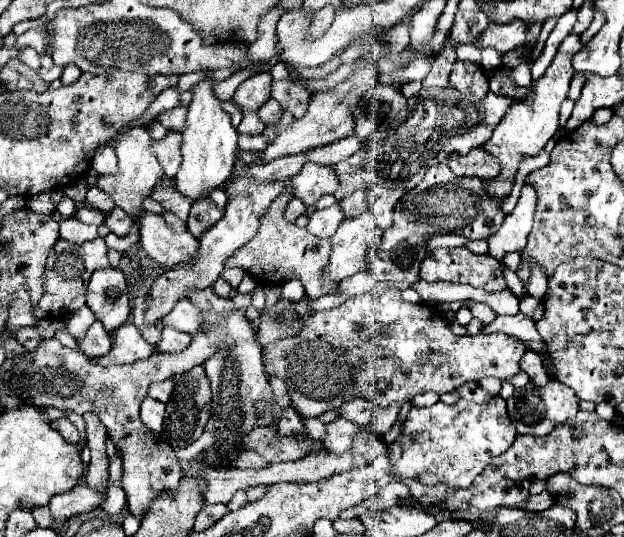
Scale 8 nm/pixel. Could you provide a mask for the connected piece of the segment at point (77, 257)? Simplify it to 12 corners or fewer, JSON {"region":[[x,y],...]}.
{"region":[[59,238],[45,268],[37,318],[63,318],[85,304],[89,278],[109,268],[101,238]]}

